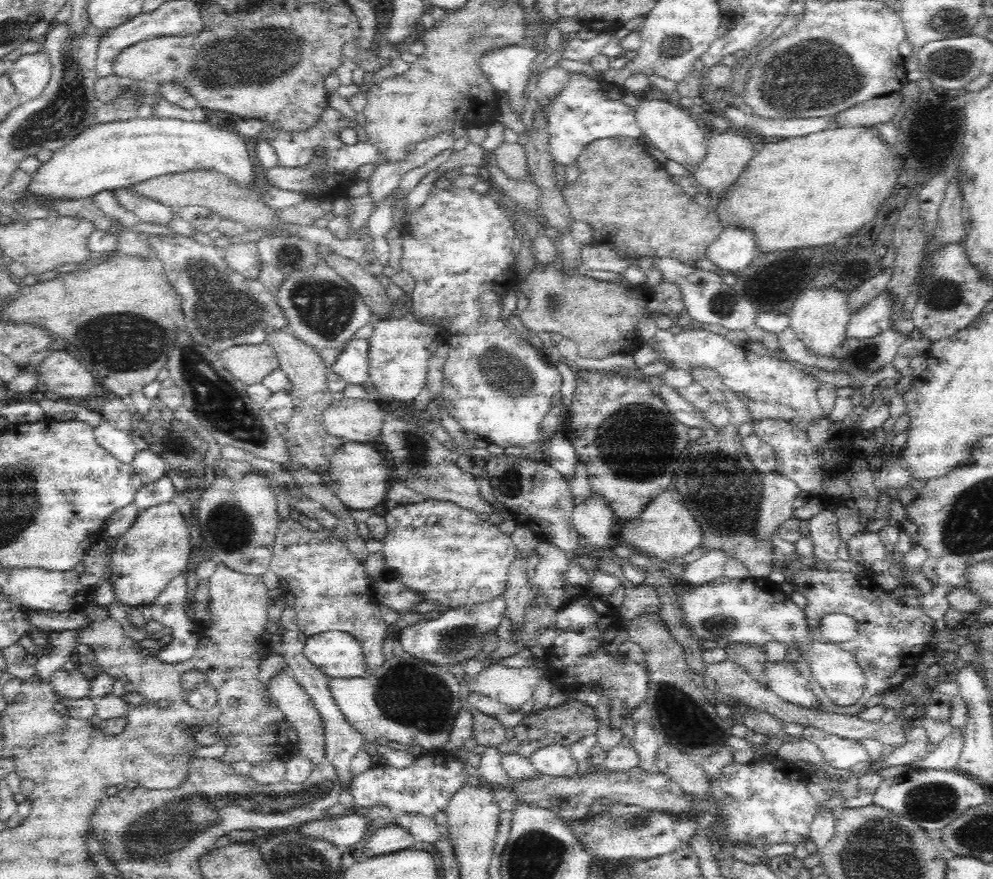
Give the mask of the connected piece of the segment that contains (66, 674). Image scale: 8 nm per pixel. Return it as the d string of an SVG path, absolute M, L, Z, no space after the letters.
M76 667L72 670L57 668L49 680L51 694L56 699L80 699L88 696L90 681Z

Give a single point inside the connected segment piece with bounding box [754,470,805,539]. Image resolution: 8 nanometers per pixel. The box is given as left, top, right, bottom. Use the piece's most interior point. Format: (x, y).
(780, 495)

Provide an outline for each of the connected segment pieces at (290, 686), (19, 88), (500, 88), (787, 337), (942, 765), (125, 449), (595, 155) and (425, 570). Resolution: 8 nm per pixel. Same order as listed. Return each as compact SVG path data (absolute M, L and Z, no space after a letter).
M286 668L270 676L268 691L270 696L276 699L278 707L282 709L284 716L297 732L299 754L302 754L302 757L312 765L312 769L316 769L317 766L326 761L325 726L318 709L316 709L314 703L310 700L308 693L294 679L292 673L286 671Z
M48 52L21 56L9 74L20 105L40 96L51 78L51 60Z
M520 42L500 45L479 54L478 68L488 83L498 93L508 93L512 109L522 112L526 99L522 91L526 89L529 68L538 54L537 49Z
M790 328L782 330L777 337L783 355L791 362L796 361L798 364L801 363L806 367L808 366L808 368L809 366L819 366L820 368L827 368L828 370L837 370L839 362L835 360L834 356L822 358L812 355L812 353L806 351L802 342L796 339L794 332Z
M965 727L953 728L947 736L934 748L934 751L926 756L924 761L916 765L910 764L912 768L940 768L941 770L952 770L958 765L960 756L965 746Z
M103 422L94 428L95 441L118 462L132 467L134 458L143 444L143 438L128 434L114 427L110 422Z
M616 137L608 139L594 140L590 144L580 151L580 154L576 157L574 165L579 170L579 177L577 181L566 185L562 188L564 200L566 201L567 207L569 208L569 215L574 221L582 221L588 224L592 228L592 236L590 244L594 246L607 246L610 247L615 253L624 258L640 258L640 257L658 257L666 259L674 259L682 265L686 265L692 269L697 268L698 262L707 260L706 252L708 247L712 243L717 242L718 235L723 231L725 224L720 221L716 214L716 208L704 208L698 205L696 201L693 201L682 189L680 184L674 184L670 181L670 175L664 170L665 165L660 161L652 158L652 155L645 149L645 141L639 141L632 138Z
M424 499L423 502L414 504L398 505L397 507L389 510L384 516L386 519L388 534L383 540L383 556L385 557L385 570L383 571L382 580L393 581L398 580L408 587L420 591L426 595L426 602L435 602L438 604L450 604L454 608L462 605L484 604L490 600L500 598L505 591L505 584L507 583L507 572L510 564L514 562L515 546L511 541L510 536L506 536L500 532L496 525L492 525L488 521L482 521L474 512L470 512L465 508L460 508L452 502L447 500L428 500Z

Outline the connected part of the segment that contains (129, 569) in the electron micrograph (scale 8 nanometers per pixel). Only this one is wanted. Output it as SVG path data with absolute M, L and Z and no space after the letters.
M172 502L158 504L158 506L146 508L144 512L139 513L136 522L126 533L117 539L109 558L109 570L106 579L111 584L115 601L122 606L133 608L133 610L150 606L166 590L166 586L174 578L178 578L178 576L186 573L185 570L187 570L192 548L189 528L190 526L186 523L180 509Z

